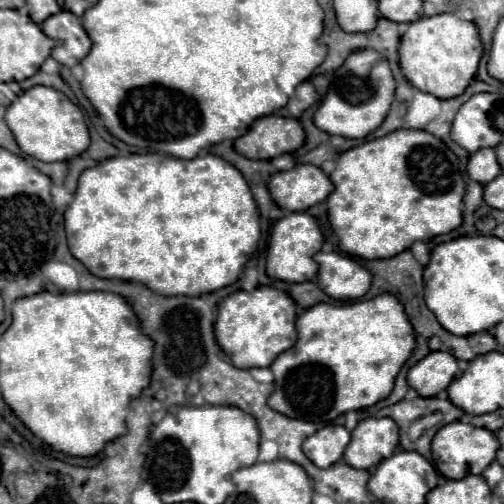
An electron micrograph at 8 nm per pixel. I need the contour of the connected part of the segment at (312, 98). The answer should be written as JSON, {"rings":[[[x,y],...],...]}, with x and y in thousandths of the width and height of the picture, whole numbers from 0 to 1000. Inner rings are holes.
{"rings":[[[603,161],[603,165],[591,169],[587,188],[575,196],[575,204],[567,212],[560,212],[552,224],[563,228],[563,232],[591,236],[599,228],[599,220],[611,216],[615,208],[623,208],[623,204],[627,204],[627,181],[623,181],[615,161]]]}

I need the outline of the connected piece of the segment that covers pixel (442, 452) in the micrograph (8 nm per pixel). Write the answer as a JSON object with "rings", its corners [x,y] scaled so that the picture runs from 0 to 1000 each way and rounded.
{"rings":[[[901,835],[869,851],[869,859],[857,871],[857,911],[865,919],[865,931],[889,946],[889,950],[917,950],[929,938],[952,942],[984,907],[992,879],[984,863],[960,847],[940,847],[933,839]]]}

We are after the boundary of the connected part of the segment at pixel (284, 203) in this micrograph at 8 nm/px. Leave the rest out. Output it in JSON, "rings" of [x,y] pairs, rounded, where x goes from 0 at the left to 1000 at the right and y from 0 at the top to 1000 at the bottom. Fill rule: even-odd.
{"rings":[[[587,327],[575,339],[556,339],[540,347],[532,375],[563,419],[607,419],[663,379],[651,347],[627,327]]]}

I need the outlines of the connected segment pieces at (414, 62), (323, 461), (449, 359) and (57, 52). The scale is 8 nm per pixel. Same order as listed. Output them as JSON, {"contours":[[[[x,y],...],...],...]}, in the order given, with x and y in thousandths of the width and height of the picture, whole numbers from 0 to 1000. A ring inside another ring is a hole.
{"contours":[[[[873,26],[817,42],[794,81],[798,145],[825,177],[869,196],[897,196],[905,188],[917,188],[948,141],[952,113],[956,85],[944,50],[937,42],[905,34],[901,26]]],[[[647,843],[643,851],[615,863],[603,875],[599,891],[611,911],[619,911],[619,919],[627,919],[631,927],[655,927],[679,907],[690,879],[694,859],[679,843]]],[[[857,696],[810,736],[810,764],[825,772],[833,788],[861,788],[913,744],[917,736],[897,700]]],[[[123,18],[111,30],[99,30],[83,46],[83,62],[111,81],[103,113],[131,133],[155,129],[179,101],[179,73],[171,69],[159,38],[139,22]]]]}

